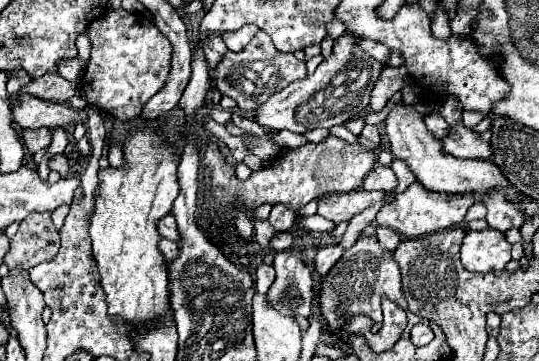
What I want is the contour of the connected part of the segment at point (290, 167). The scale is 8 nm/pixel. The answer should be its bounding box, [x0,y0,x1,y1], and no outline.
[202,135,376,211]

